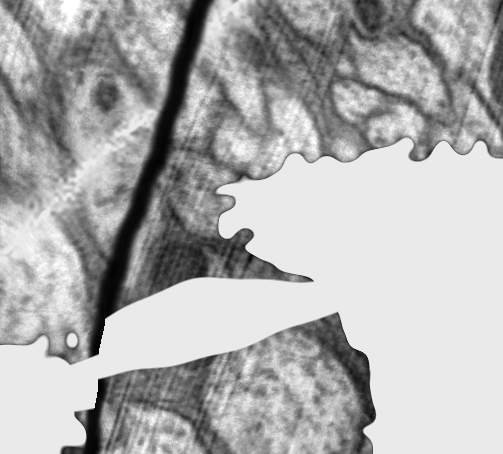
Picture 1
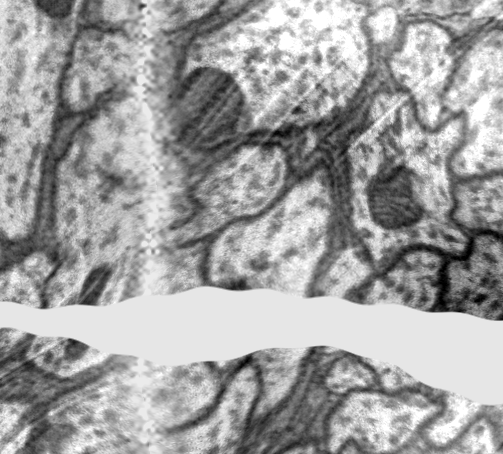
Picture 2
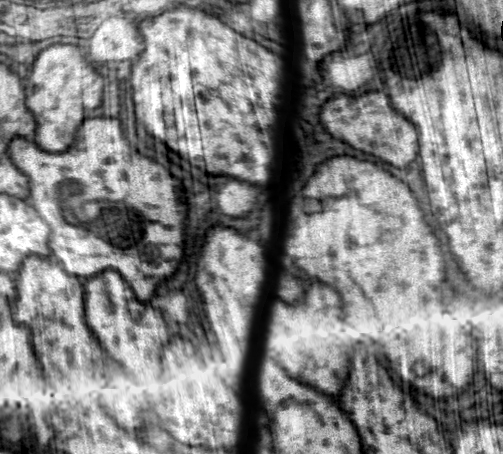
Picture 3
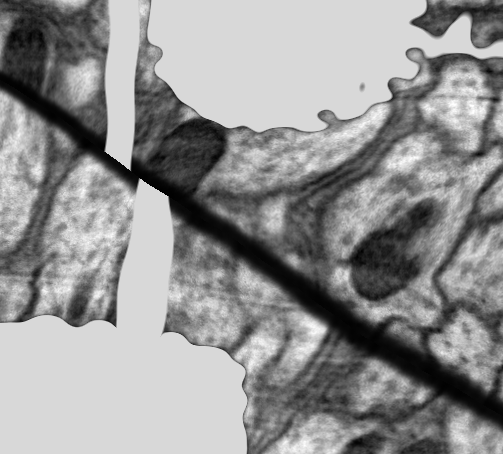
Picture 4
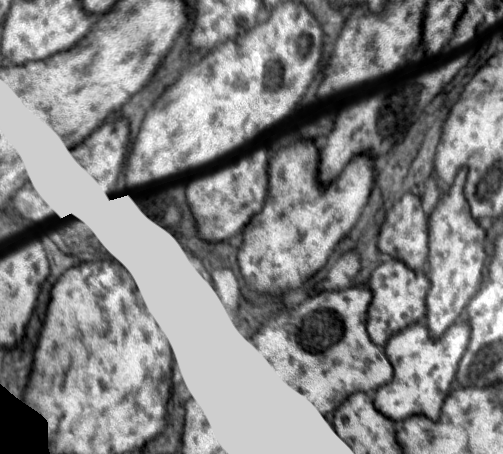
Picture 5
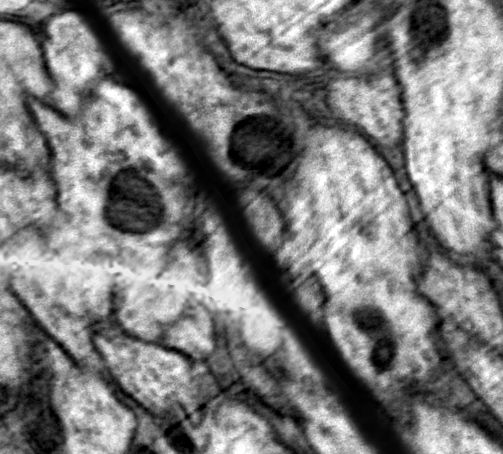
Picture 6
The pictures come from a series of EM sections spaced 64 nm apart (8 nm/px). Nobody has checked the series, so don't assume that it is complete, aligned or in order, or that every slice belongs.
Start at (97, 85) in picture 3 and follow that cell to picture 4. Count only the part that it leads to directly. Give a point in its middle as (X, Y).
(459, 106)

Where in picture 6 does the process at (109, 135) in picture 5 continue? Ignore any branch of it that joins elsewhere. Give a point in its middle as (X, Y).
(371, 101)

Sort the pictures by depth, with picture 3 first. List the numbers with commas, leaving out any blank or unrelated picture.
3, 4, 2, 6, 1, 5

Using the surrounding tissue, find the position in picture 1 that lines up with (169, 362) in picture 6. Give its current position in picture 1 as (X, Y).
(373, 75)

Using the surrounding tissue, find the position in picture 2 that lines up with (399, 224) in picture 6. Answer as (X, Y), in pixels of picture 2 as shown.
(69, 192)

